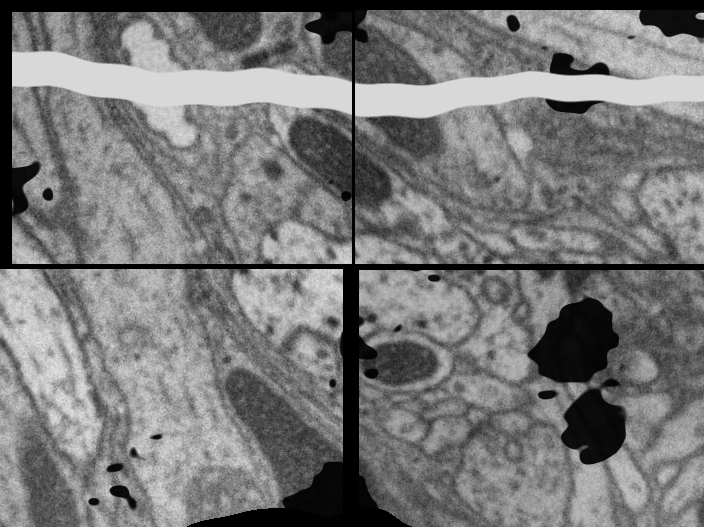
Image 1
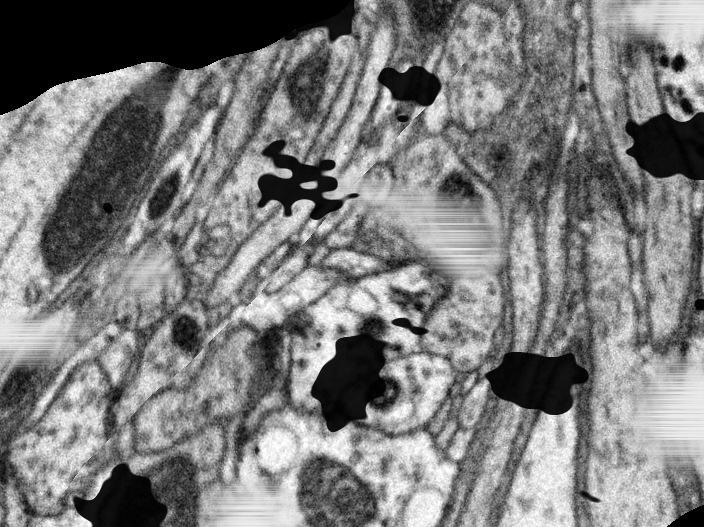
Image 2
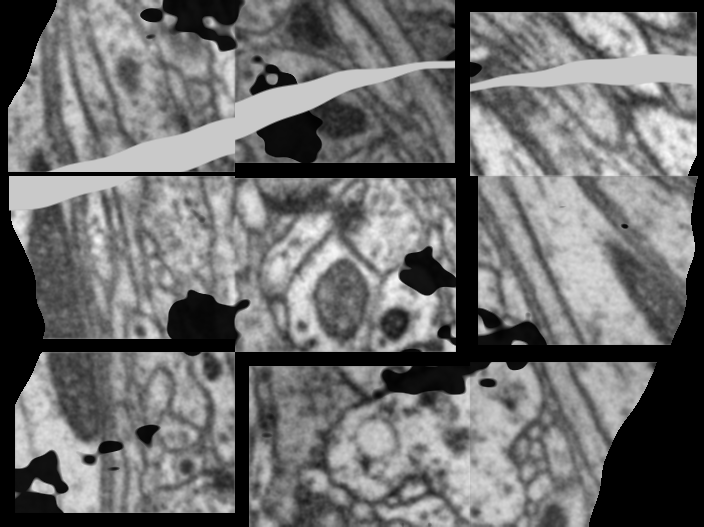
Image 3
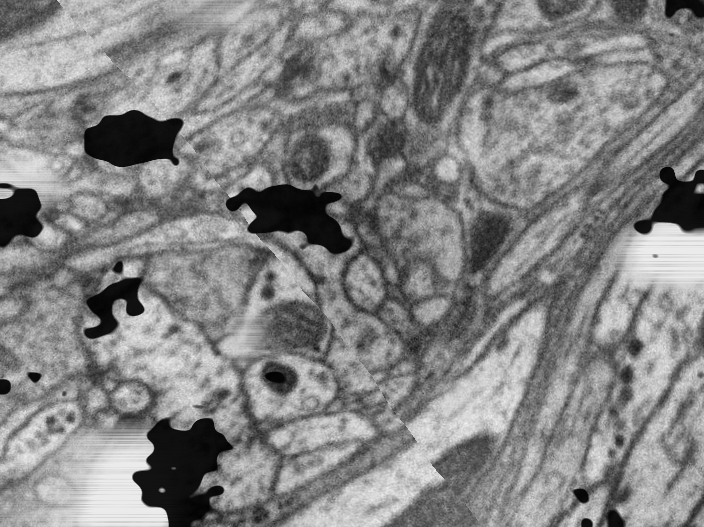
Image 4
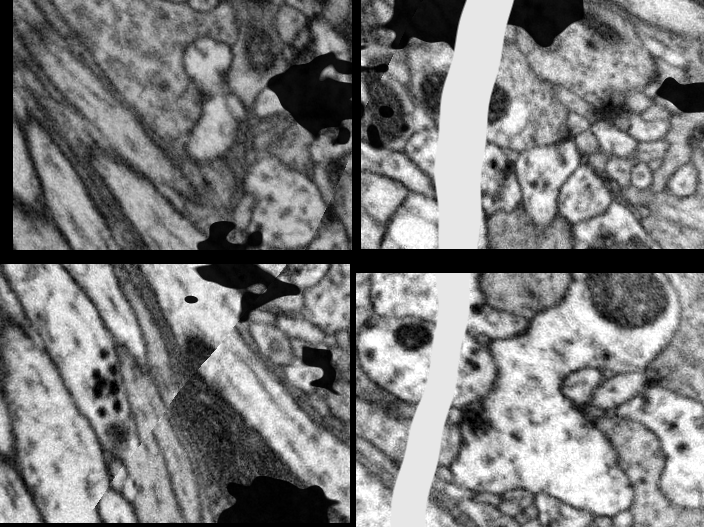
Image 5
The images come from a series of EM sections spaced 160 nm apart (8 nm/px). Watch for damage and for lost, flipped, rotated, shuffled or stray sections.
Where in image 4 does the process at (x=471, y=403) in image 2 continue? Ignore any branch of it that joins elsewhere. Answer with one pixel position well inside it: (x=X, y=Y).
(x=390, y=392)

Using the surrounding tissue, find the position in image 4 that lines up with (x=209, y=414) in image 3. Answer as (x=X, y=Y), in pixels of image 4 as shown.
(x=122, y=190)

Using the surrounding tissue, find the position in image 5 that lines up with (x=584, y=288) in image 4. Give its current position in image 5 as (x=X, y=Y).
(x=129, y=224)

